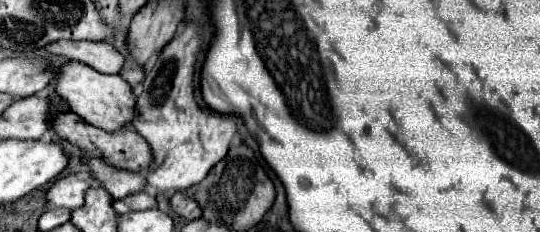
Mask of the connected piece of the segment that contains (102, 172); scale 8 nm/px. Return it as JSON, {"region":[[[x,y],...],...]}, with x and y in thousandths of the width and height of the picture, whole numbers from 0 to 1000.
{"region":[[[165,685],[161,720],[165,720],[169,754],[176,754],[180,780],[191,806],[198,806],[198,823],[209,832],[213,858],[228,858],[228,849],[257,832],[272,806],[272,772],[261,746],[217,728],[209,711],[198,711],[187,685]]]}

